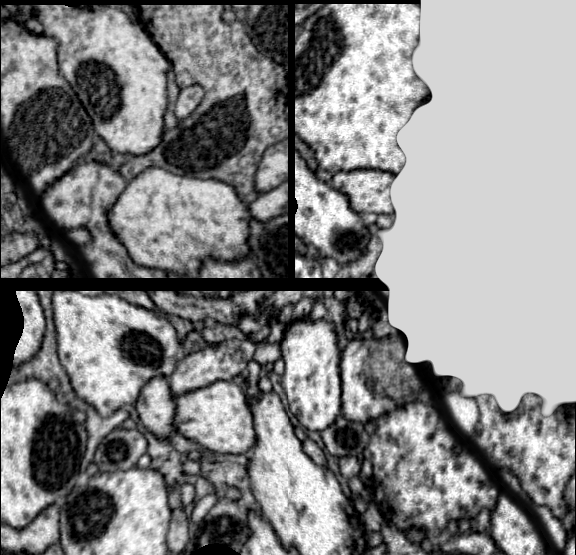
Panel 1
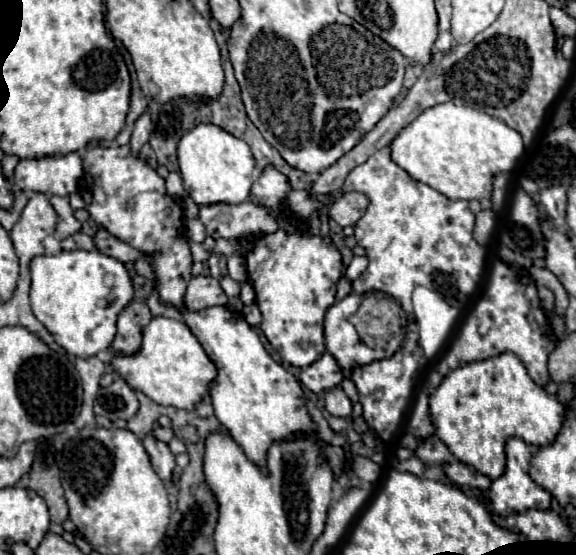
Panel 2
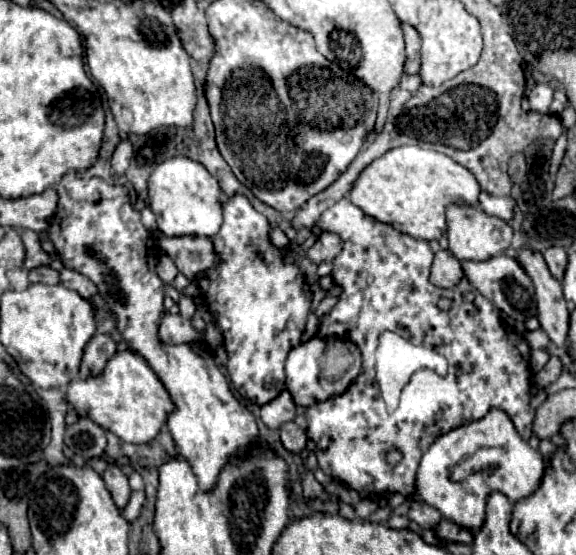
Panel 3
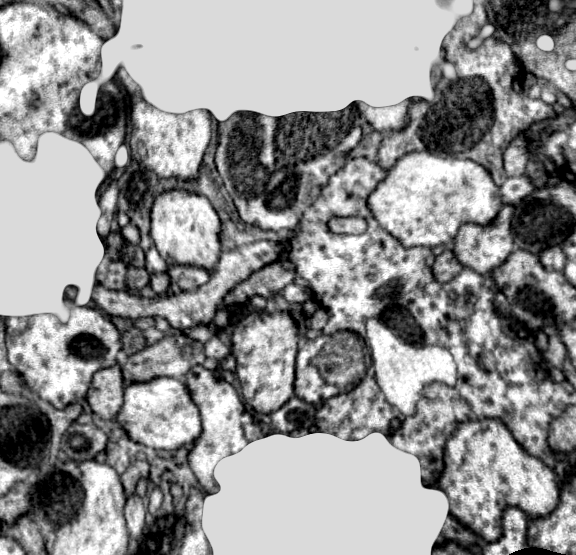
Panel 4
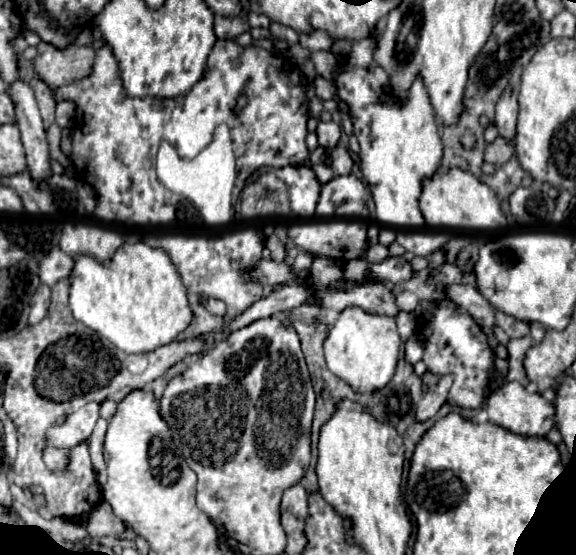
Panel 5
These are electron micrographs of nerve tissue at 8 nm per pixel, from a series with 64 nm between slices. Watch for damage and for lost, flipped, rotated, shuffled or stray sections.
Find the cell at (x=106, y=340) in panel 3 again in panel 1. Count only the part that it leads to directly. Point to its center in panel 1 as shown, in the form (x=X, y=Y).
(x=156, y=408)

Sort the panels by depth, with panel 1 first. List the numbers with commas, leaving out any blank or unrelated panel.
1, 4, 5, 2, 3

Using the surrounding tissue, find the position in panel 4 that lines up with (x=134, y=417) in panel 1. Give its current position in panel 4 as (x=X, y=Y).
(x=89, y=413)

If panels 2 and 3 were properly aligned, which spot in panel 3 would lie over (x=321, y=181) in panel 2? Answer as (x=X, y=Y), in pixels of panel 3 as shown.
(x=291, y=223)

